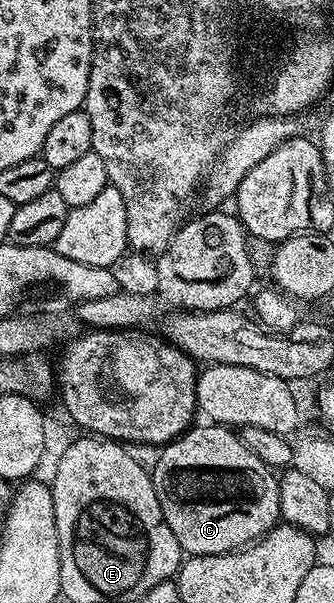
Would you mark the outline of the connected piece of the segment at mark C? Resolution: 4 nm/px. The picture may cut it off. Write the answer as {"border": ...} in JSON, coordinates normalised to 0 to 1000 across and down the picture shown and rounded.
{"border":[[[674,705],[581,706],[479,743],[482,756],[452,774],[455,826],[476,831],[524,897],[557,922],[677,920],[725,912],[832,872],[841,861],[841,804],[805,774],[740,738],[719,720]]]}

